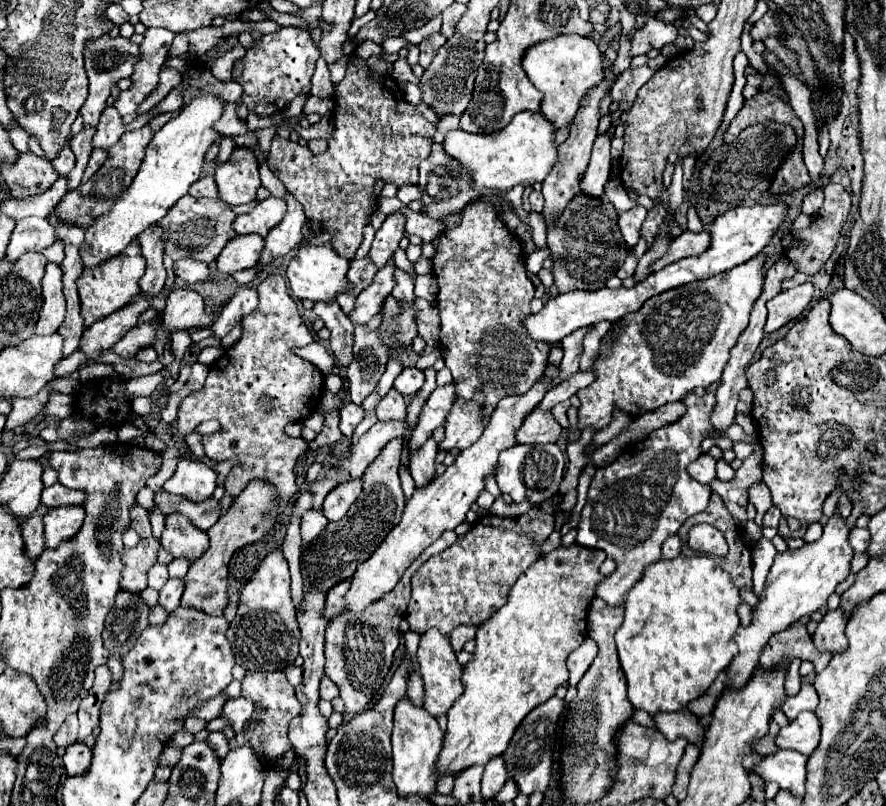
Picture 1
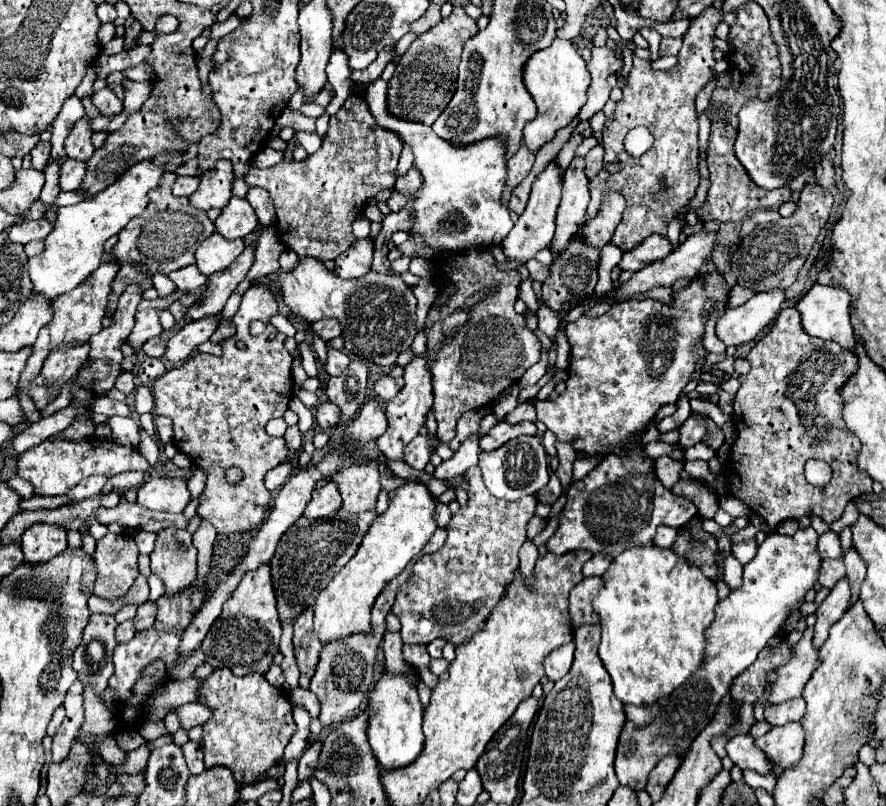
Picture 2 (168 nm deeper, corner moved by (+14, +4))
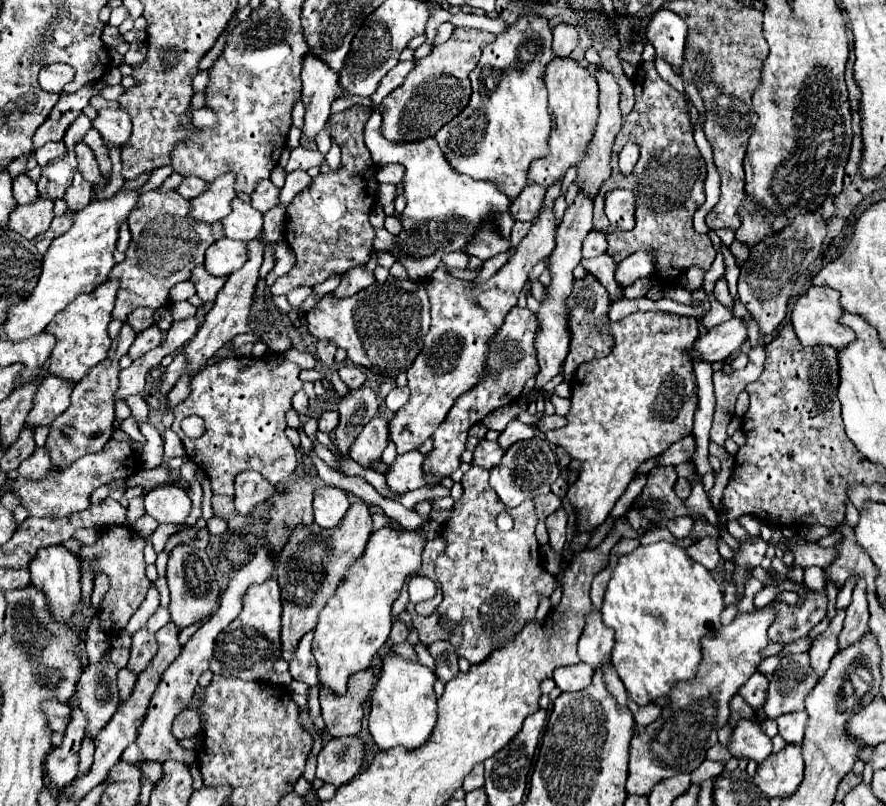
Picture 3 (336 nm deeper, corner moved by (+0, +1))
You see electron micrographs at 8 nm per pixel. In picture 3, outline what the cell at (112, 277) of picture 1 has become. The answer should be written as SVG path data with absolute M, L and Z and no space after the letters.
M106 281L102 287L96 287L92 293L78 295L66 311L60 311L52 321L50 327L46 327L48 333L56 337L56 345L52 349L50 357L50 375L78 383L94 365L104 361L108 357L110 349L110 337L108 337L108 323L110 323L110 311L114 309L114 295L118 291L118 283Z

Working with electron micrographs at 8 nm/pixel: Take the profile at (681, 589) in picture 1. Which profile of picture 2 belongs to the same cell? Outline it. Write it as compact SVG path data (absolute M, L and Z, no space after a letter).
M646 544L644 548L630 548L616 556L604 574L604 588L594 600L594 610L598 612L602 626L600 660L612 676L616 698L622 700L622 704L652 706L684 684L684 680L688 680L704 662L704 632L714 620L716 604L716 582L706 578L700 568L686 562L670 548L664 550Z

